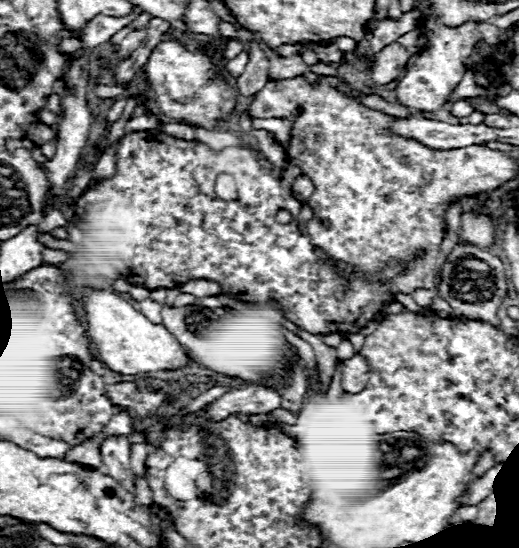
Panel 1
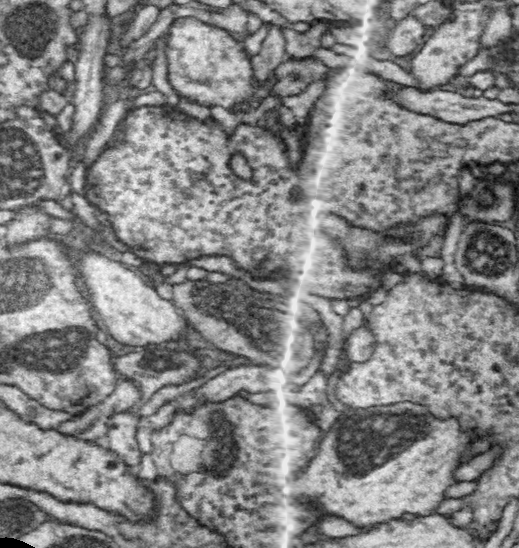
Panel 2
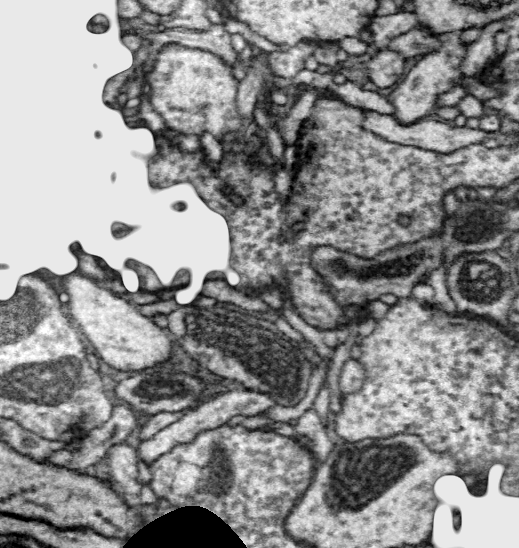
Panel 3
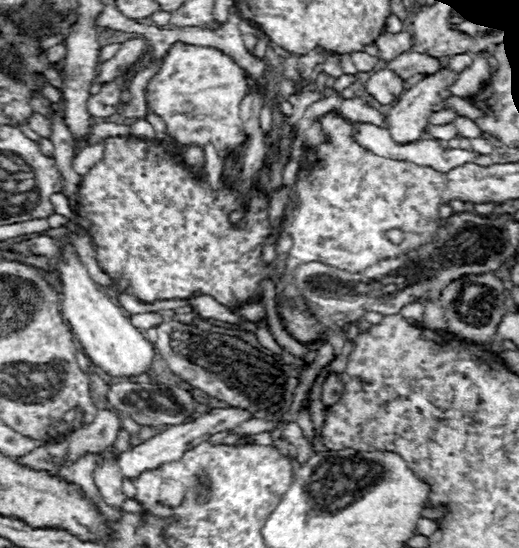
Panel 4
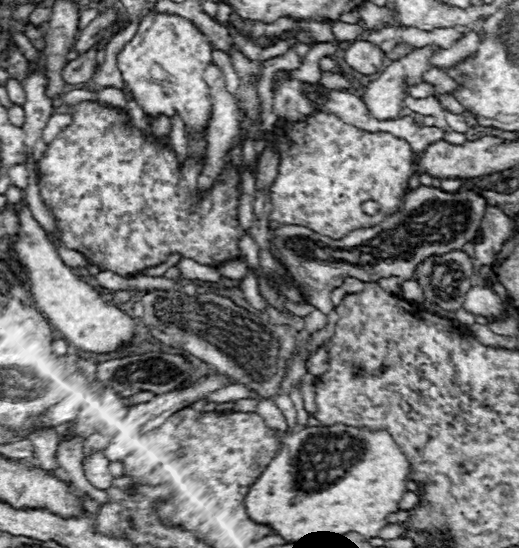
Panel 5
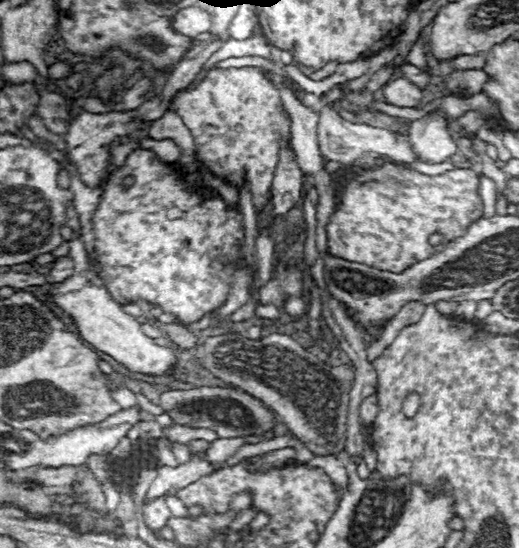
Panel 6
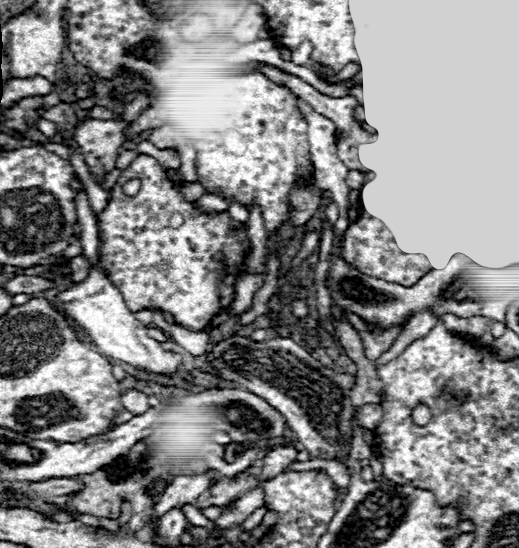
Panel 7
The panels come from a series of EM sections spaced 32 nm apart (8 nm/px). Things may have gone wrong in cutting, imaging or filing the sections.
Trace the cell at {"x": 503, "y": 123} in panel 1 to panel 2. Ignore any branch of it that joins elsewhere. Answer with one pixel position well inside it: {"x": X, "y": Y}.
{"x": 509, "y": 96}

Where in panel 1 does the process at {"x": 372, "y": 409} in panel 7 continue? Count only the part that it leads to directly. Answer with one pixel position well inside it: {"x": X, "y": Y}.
{"x": 356, "y": 372}

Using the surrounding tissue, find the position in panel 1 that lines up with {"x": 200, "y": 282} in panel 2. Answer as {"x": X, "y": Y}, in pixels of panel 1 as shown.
{"x": 192, "y": 307}

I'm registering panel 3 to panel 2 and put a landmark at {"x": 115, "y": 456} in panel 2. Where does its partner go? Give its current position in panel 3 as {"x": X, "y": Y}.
{"x": 113, "y": 484}

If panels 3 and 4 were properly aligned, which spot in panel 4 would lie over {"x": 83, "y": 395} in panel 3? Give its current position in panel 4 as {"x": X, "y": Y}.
{"x": 70, "y": 397}

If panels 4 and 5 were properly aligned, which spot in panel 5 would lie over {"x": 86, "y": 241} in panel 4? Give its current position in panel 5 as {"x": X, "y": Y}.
{"x": 50, "y": 215}

